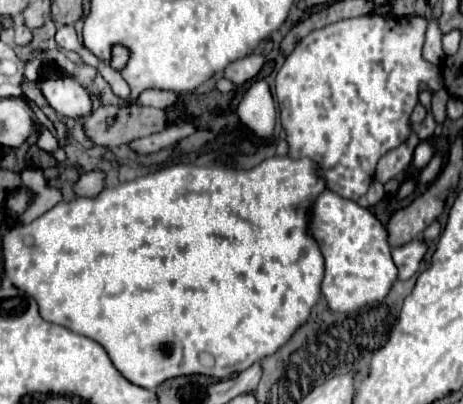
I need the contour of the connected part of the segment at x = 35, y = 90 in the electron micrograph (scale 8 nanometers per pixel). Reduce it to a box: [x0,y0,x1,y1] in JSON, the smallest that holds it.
[22,80,46,102]

